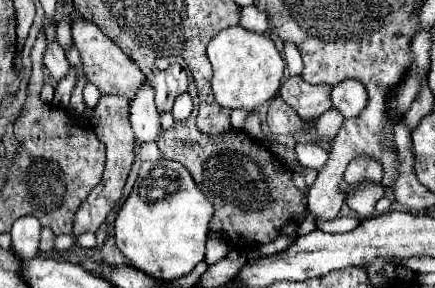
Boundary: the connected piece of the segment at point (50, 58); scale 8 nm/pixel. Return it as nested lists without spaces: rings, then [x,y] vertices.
[[[57,42],[47,44],[47,50],[43,54],[43,64],[45,64],[45,68],[49,70],[49,74],[55,80],[61,80],[67,74],[67,70],[69,70],[69,62],[67,62],[65,50]]]

